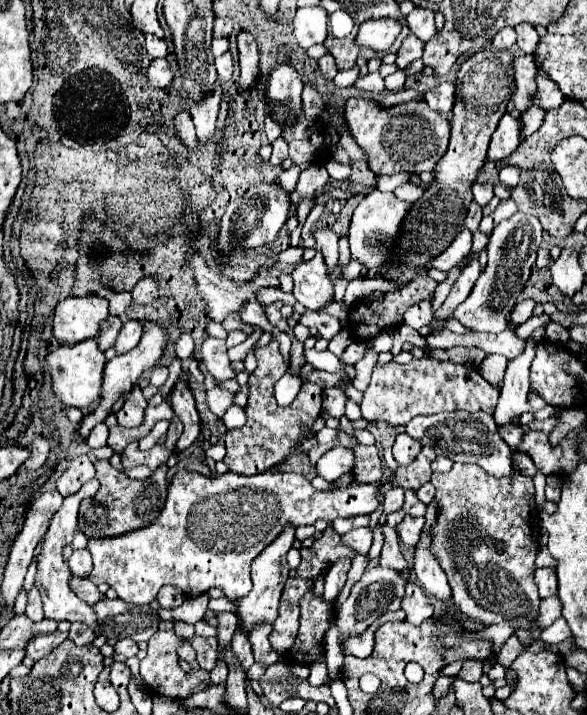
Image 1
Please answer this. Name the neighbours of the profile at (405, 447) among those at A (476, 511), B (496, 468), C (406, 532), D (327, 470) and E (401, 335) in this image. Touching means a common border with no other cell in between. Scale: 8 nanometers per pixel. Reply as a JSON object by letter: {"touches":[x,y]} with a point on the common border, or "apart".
{"A":"apart","B":{"touches":[412,437]},"C":"apart","D":"apart","E":"apart"}

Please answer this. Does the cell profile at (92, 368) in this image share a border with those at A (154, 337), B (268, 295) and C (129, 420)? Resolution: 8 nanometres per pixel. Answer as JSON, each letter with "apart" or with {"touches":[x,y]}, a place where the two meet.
{"A":{"touches":[100,386]},"B":"apart","C":"apart"}

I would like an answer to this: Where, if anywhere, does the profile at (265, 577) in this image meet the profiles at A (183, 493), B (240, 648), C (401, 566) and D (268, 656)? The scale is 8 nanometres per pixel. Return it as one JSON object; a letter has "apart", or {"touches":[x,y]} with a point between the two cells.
{"A":{"touches":[257,556]},"B":{"touches":[242,631]},"C":"apart","D":{"touches":[257,624]}}

